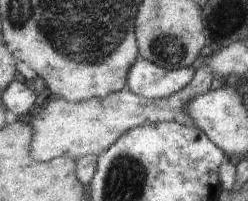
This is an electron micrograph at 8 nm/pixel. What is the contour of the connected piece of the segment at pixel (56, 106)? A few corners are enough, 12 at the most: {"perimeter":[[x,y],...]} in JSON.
{"perimeter":[[208,65],[164,99],[128,89],[48,99],[32,119],[32,157],[100,155],[129,129],[176,121],[210,90]]}

